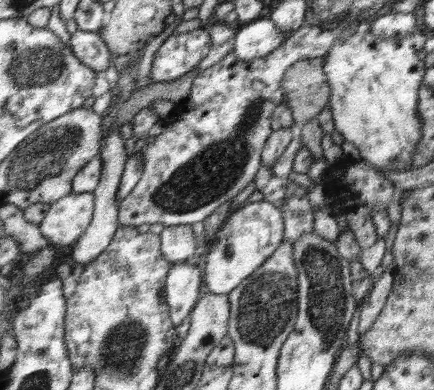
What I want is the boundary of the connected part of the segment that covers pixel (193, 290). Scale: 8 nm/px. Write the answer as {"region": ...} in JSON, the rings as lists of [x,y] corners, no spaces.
{"region":[[[187,261],[173,264],[164,287],[170,318],[177,327],[198,303],[201,273],[197,265],[187,265]]]}

